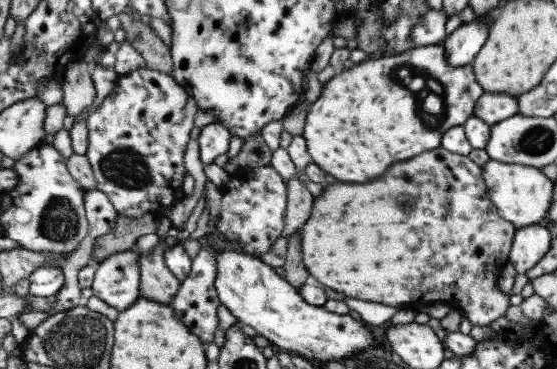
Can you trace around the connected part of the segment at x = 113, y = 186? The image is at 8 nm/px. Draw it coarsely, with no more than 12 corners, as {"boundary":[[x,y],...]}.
{"boundary":[[119,75],[87,157],[119,215],[184,197],[199,104],[173,75]]}

